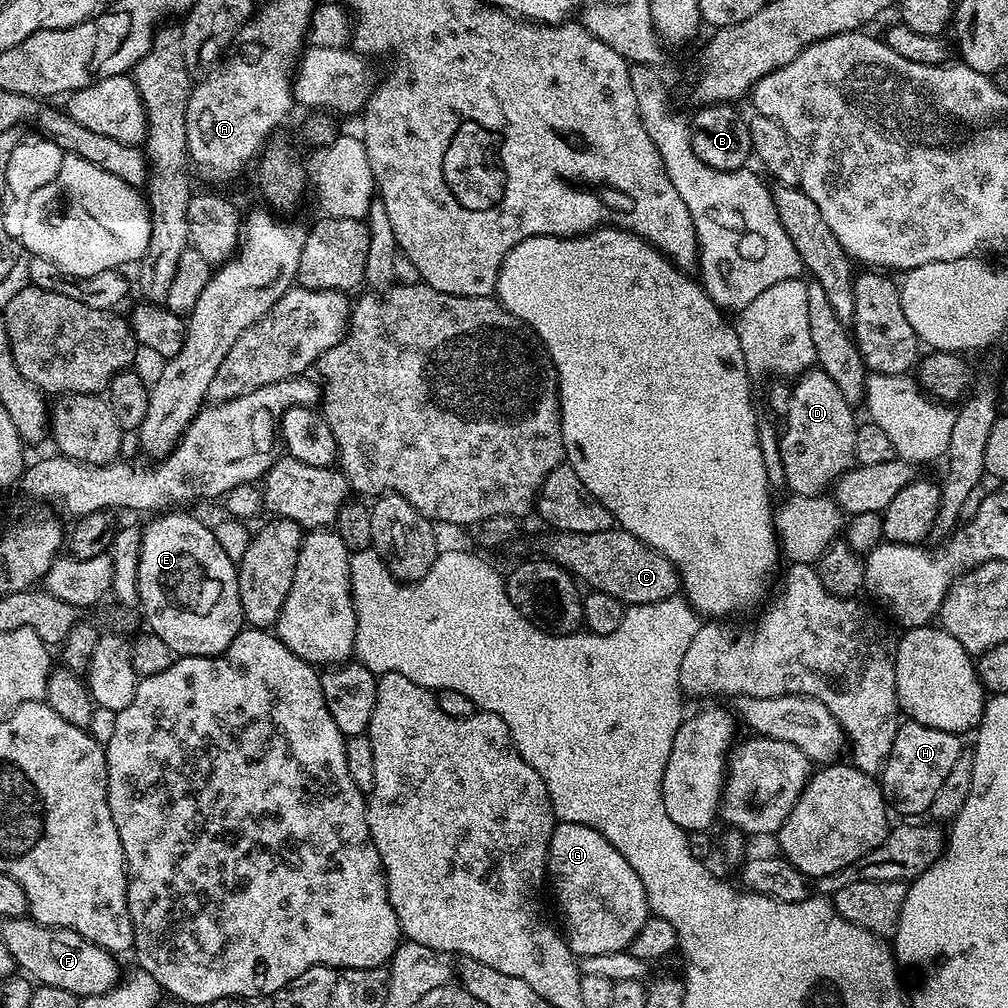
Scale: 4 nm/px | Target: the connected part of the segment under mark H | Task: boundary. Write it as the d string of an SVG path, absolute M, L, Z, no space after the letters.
M905 719L894 734L894 746L884 759L884 766L878 773L878 783L884 789L885 801L893 813L901 812L904 818L920 818L927 813L945 781L962 753L961 737L954 732L934 730L922 726L916 720Z

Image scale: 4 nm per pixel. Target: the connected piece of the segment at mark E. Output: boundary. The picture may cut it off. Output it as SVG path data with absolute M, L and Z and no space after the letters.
M168 510L157 520L152 520L141 531L141 548L140 557L137 564L137 592L140 595L139 611L144 611L144 616L148 619L147 627L158 638L162 638L162 642L166 642L166 646L170 646L170 650L177 656L219 656L225 652L230 646L230 642L234 642L234 638L245 627L244 615L242 614L242 602L238 598L238 574L236 573L238 564L226 556L226 553L218 544L213 529L203 524L194 516L186 516L182 510Z

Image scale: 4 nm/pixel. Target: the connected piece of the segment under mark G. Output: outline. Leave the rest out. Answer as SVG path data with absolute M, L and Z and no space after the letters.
M557 823L548 843L547 875L556 887L556 900L564 915L563 935L573 957L628 950L650 917L648 899L634 866L590 826Z

